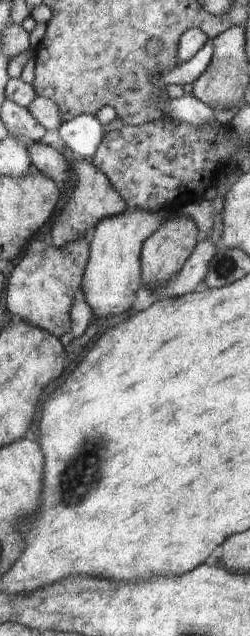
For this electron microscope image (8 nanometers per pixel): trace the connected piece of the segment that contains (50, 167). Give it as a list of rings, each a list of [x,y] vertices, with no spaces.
[[[31,143],[28,153],[37,170],[55,182],[59,188],[68,180],[72,180],[71,165],[59,151],[43,143]]]

